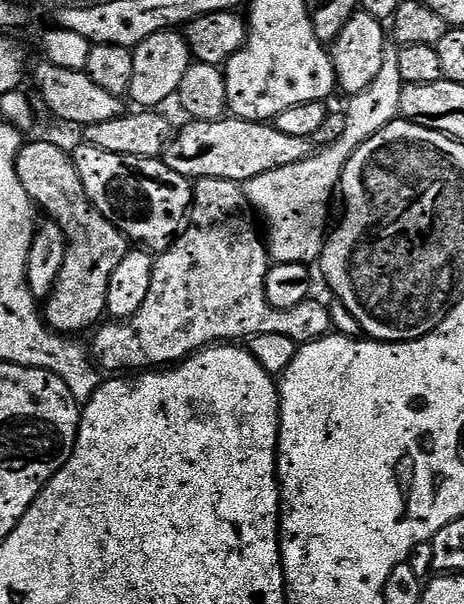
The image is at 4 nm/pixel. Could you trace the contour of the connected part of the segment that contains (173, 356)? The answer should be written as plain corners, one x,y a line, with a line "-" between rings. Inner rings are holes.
201,177
194,184
194,203
190,206
189,217
180,235
163,251
167,252
154,261
152,286
148,290
148,298
144,298
144,306
140,306
140,310
127,320
103,323
93,333
92,356
97,367
103,373
138,374
143,370
173,366
201,352
203,348
222,346
227,342
242,342
260,334
288,334
288,338
300,346
331,335
335,331
333,314
318,298
305,300
300,306
291,308
274,308
268,302
267,257
246,256
246,248
258,248
261,244
263,247
264,236
258,233
257,223
259,221
252,211
245,187
239,181

